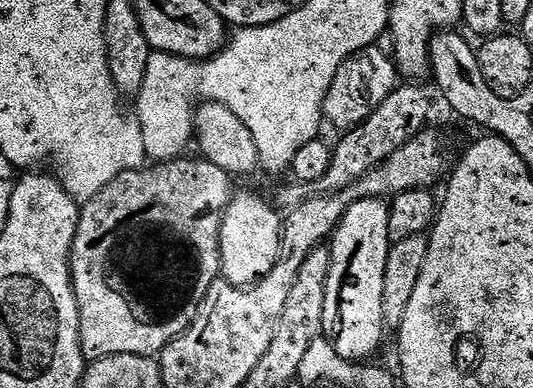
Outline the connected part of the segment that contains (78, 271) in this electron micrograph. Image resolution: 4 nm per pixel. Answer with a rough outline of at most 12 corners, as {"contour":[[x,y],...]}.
{"contour":[[131,169],[79,210],[84,358],[155,357],[220,280],[230,173]]}

